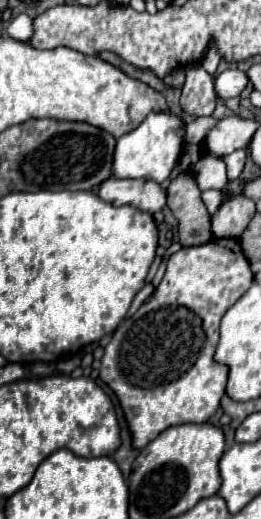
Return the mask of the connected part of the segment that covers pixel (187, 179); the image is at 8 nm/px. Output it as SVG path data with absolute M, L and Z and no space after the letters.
M183 171L169 183L167 207L179 219L179 241L183 247L203 245L211 239L209 215L205 215L201 189L193 175Z

